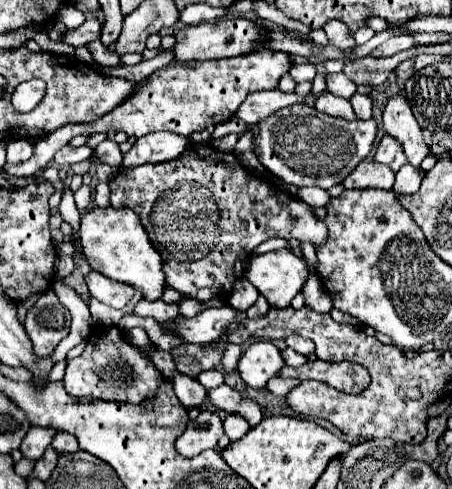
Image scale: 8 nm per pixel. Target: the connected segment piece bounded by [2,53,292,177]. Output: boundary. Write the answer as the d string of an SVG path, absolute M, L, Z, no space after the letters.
M248 53L248 55L240 55L240 57L232 57L232 59L224 59L224 61L206 61L204 65L192 65L192 69L158 69L156 73L152 73L148 79L148 89L140 89L140 93L136 93L136 97L132 97L132 101L124 101L124 105L118 105L112 113L108 113L108 117L100 117L100 121L94 121L92 125L66 125L56 129L56 133L48 133L42 139L36 141L34 145L34 155L26 161L26 163L6 163L2 169L6 175L10 177L30 177L38 171L42 171L54 157L54 153L68 145L68 141L76 135L92 135L92 133L108 133L110 129L114 131L124 131L128 137L142 137L146 133L152 131L170 131L170 133L194 133L194 131L202 131L208 125L218 125L228 121L228 117L224 117L224 111L228 115L234 115L240 107L240 103L246 99L248 93L254 91L266 91L266 89L276 89L278 81L282 79L284 73L288 73L292 67L292 61L286 53Z

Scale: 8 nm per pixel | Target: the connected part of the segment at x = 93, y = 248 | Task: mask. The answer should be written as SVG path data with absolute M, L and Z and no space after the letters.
M112 207L106 209L92 209L82 217L80 225L80 243L84 249L84 255L90 263L90 267L98 273L102 273L108 279L132 285L134 289L140 289L144 299L156 301L162 297L162 291L166 287L164 281L164 261L160 253L154 249L154 245L148 239L148 233L144 231L140 219L130 209L114 211Z

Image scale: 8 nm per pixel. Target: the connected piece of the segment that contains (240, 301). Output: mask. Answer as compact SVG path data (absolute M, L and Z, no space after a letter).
M240 279L234 283L234 289L230 293L230 307L238 309L238 311L246 311L257 300L259 295L258 290L246 279Z

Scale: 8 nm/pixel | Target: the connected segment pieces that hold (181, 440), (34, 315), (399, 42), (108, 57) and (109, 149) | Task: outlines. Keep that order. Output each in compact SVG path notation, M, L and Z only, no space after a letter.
M202 411L194 421L188 423L186 431L176 439L176 449L184 457L196 457L206 449L216 447L222 435L224 429L218 413Z
M46 291L28 313L24 327L34 355L42 359L52 355L56 345L70 333L70 313L52 291Z
M394 37L394 39L382 43L380 47L376 47L370 55L372 55L372 57L390 57L390 55L394 55L394 53L398 53L398 51L410 49L412 45L414 45L414 43L412 43L410 37Z
M100 39L90 41L86 47L88 47L88 51L92 53L94 61L100 63L100 65L110 65L110 67L114 67L114 65L118 65L118 61L120 61L120 57L118 57L114 51L110 51L108 47L104 47Z
M110 139L102 141L102 143L96 147L96 157L98 157L102 163L110 165L110 167L120 167L120 165L122 165L122 153L120 153L120 149L118 149L118 143L116 143L116 141L110 141Z

